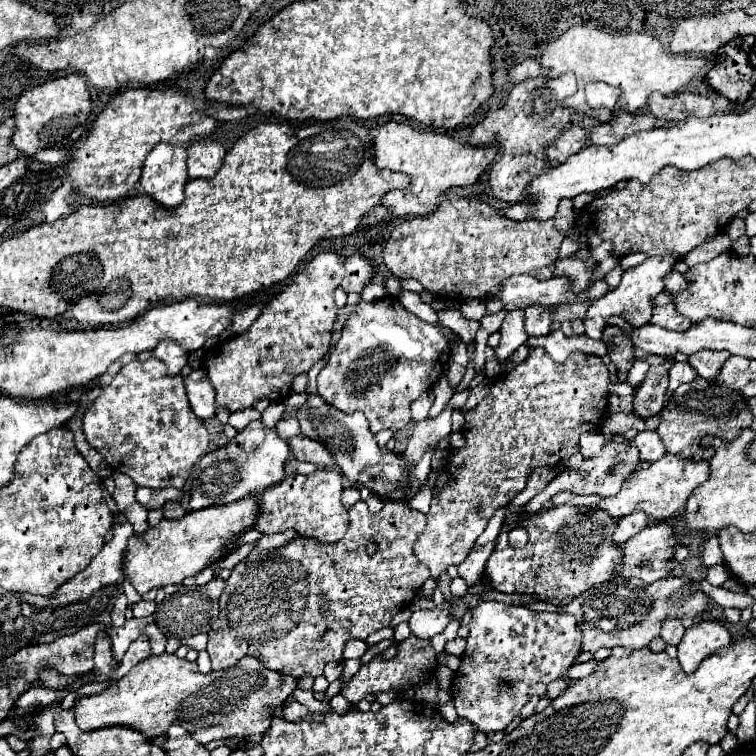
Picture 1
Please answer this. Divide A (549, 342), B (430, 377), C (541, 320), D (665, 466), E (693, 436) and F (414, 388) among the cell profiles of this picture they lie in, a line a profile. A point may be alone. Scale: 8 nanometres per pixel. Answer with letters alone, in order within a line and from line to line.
A
B F
C
D
E

